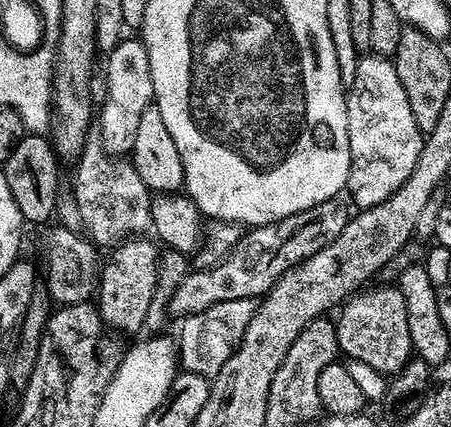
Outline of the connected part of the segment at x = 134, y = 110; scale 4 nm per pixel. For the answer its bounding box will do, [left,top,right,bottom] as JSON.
[99,37,153,156]

